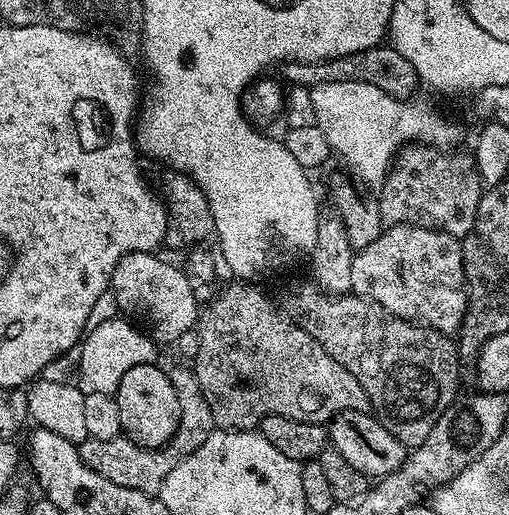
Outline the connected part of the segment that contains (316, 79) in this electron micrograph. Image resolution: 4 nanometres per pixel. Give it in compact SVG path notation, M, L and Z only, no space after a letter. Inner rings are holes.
M381 43L366 51L354 51L354 55L342 55L329 61L290 61L283 66L283 80L289 85L305 85L311 87L322 83L338 83L339 81L357 81L370 83L401 99L413 96L418 78L410 59L406 59L395 47ZM388 48L388 49L387 49ZM288 81L289 83L288 83Z

